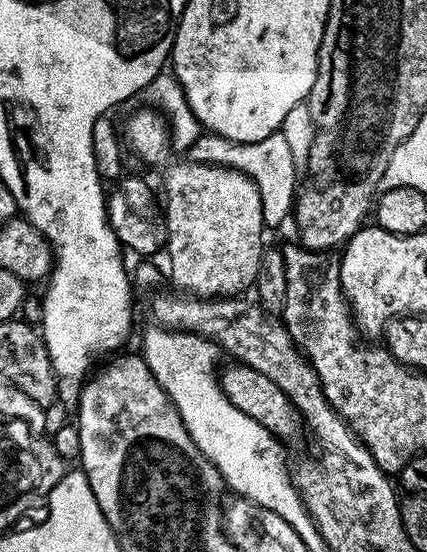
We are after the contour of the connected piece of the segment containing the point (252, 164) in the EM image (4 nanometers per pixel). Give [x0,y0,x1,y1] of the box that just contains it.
[187,131,297,230]

